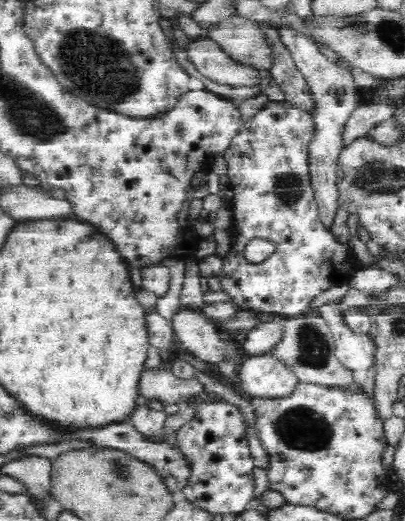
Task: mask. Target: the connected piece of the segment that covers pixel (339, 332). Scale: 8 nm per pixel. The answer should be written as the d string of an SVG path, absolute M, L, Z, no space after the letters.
M336 303L322 304L319 314L329 326L335 340L335 355L340 363L352 371L355 380L363 384L367 380L368 369L376 363L375 332L379 327L374 323L367 334L354 334L342 320L343 308Z

